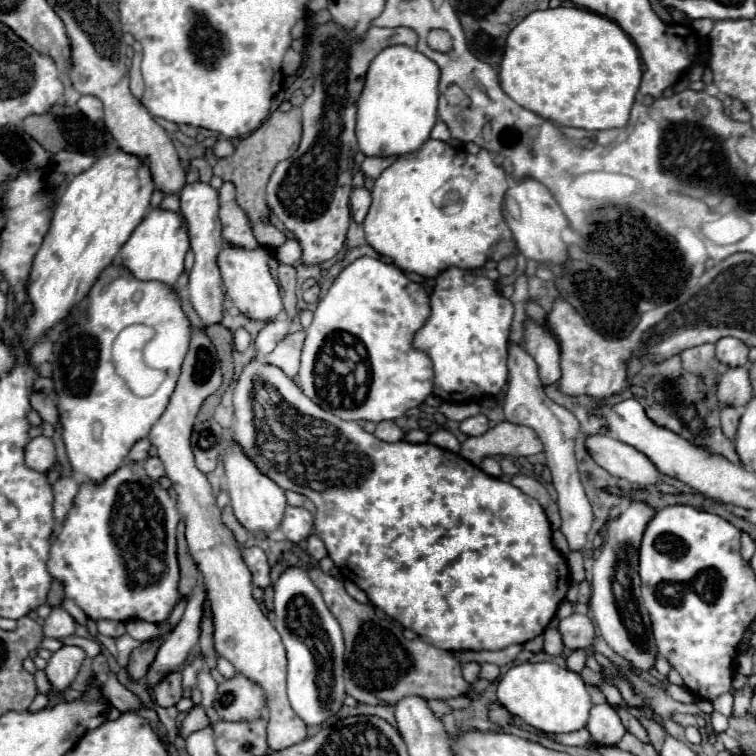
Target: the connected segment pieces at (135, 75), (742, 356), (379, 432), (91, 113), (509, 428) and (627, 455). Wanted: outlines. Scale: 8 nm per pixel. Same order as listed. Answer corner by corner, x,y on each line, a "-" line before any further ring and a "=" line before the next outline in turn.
136,51
134,57
132,57
132,67
130,67
130,91
138,99
144,93
144,81
142,81
142,75
140,75
140,61
142,61
142,53
=
724,337
716,343
716,359
728,367
742,367
748,363
748,347
736,337
=
380,421
376,425
374,435
380,437
382,441
388,441
388,443
396,443
396,441
404,439
404,431
394,421
=
84,95
84,97
80,97
80,101
78,101
76,105
78,105
78,109
80,109
88,119
92,119
92,121
102,119
102,103
100,103
98,97
=
502,421
480,437
468,437
462,443
460,455
478,465
478,453
480,457
490,457
490,455
530,457
540,451
542,451
542,441
536,437
534,429
=
602,433
586,435
584,443
586,449
590,449
590,457
610,475
642,487
658,481
658,469
652,465
652,461
648,461
644,453
632,449
630,445

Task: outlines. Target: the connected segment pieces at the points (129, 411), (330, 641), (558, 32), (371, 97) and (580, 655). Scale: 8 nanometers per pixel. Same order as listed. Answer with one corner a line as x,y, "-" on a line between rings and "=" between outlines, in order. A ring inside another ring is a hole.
116,263
100,273
88,295
70,311
66,321
70,327
54,341
52,361
62,439
72,469
84,473
90,481
104,481
108,473
114,473
126,461
130,447
138,439
144,439
164,413
190,347
192,325
182,311
182,299
174,287
160,281
140,281
124,265
-
136,291
142,291
138,303
134,303
-
132,323
144,323
156,329
156,337
144,349
144,361
152,367
166,369
164,383
148,397
134,395
112,365
112,343
=
300,567
286,569
274,583
274,627
282,637
288,655
288,699
294,713
310,727
322,725
336,715
346,699
344,689
344,639
338,621
332,617
320,591
=
580,7
530,13
510,31
500,63
500,85
518,105
562,127
580,127
588,131
624,127
628,123
640,77
642,65
634,41
614,21
=
392,45
372,61
364,91
358,99
356,137
366,157
402,157
418,151
436,125
440,69
420,51
406,45
=
578,649
578,651
574,651
574,653
566,659
568,669
580,673
580,671
586,667
586,659
588,659
588,651
586,651
586,649

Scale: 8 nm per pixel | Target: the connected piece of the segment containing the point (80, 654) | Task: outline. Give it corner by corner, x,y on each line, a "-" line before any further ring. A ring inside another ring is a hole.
64,645
64,647
60,647
58,651
52,653
48,667
46,667
46,675
48,675
48,679
54,687
52,693
50,693
50,705
62,701
58,697
58,693
70,687
70,683
74,681
84,657
86,657
84,649
74,647
74,645

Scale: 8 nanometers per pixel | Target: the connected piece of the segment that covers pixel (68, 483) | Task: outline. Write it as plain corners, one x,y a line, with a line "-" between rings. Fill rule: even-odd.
60,477
54,485
52,485
52,491
54,491
54,517
58,521
64,521
68,509
72,507
72,501
78,493
78,481
74,477

